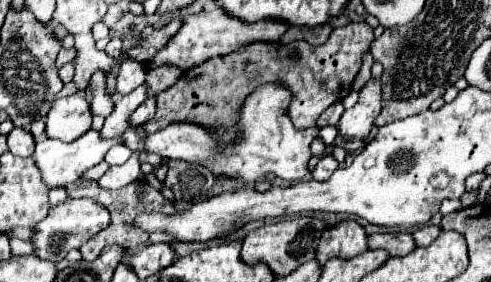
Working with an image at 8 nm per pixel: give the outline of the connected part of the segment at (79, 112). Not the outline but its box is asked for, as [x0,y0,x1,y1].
[46,91,92,141]

